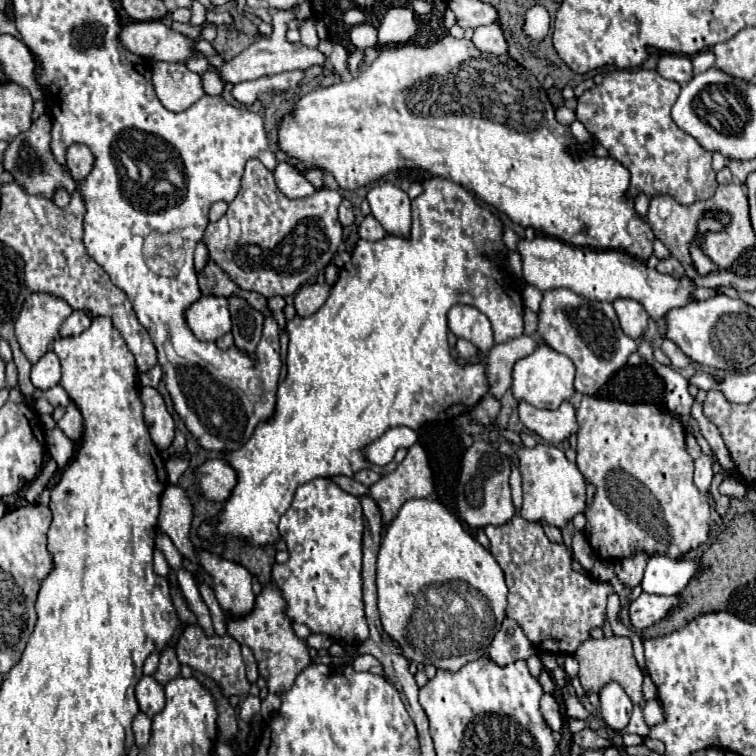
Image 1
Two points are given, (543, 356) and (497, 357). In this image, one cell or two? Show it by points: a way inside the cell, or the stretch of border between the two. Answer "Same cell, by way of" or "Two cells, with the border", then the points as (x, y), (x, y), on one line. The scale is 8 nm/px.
Two cells, with the border (510, 389), (512, 385), (513, 365), (518, 360), (520, 360), (521, 357), (528, 356), (529, 353), (534, 352), (534, 350), (539, 346), (540, 342)

